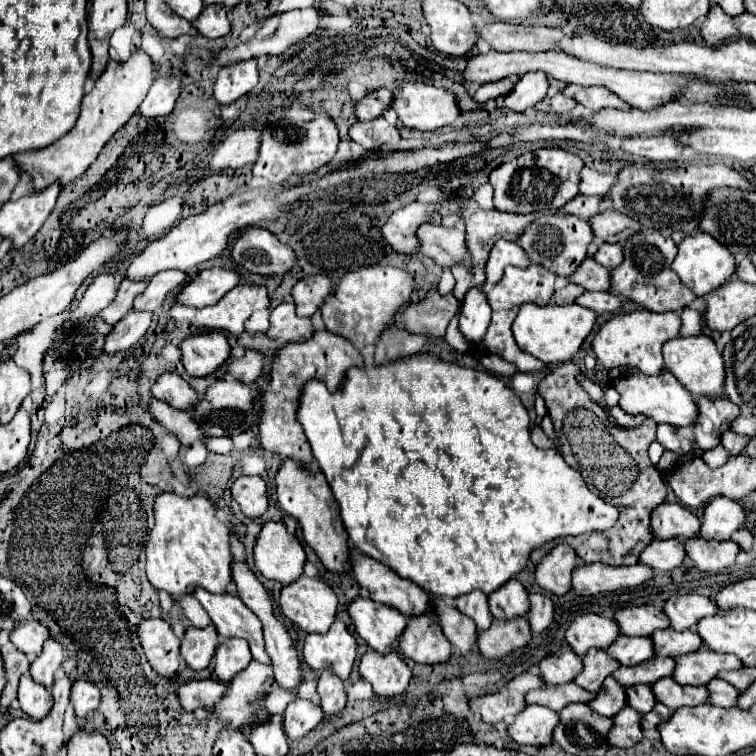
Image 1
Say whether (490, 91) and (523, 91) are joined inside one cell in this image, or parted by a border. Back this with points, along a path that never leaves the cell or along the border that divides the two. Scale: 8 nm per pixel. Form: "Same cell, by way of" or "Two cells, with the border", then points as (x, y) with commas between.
Two cells, with the border (496, 100), (499, 97), (507, 95), (507, 93), (510, 93), (513, 90), (515, 83), (518, 81), (518, 76)

